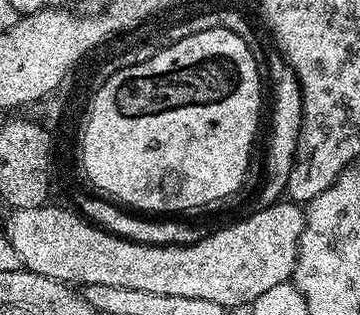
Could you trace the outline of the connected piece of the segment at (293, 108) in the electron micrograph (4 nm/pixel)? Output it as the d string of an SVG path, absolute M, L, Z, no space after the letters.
M272 54L267 64L265 60L265 76L269 81L271 137L267 140L267 157L263 160L263 172L267 177L259 188L259 202L257 202L259 208L268 208L284 199L289 182L289 170L293 170L293 158L297 150L297 138L301 134L301 118L303 117L303 95L299 79L286 60L278 54Z

